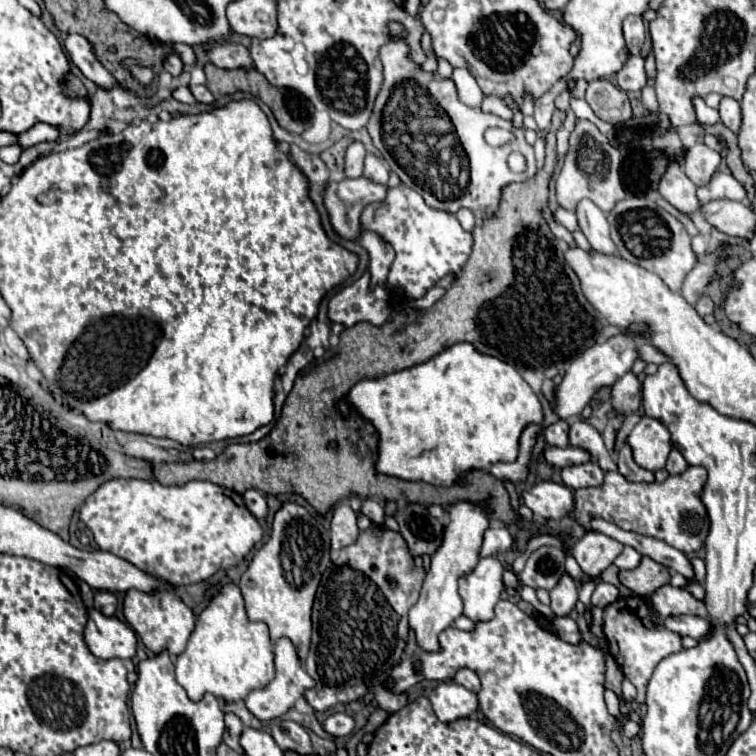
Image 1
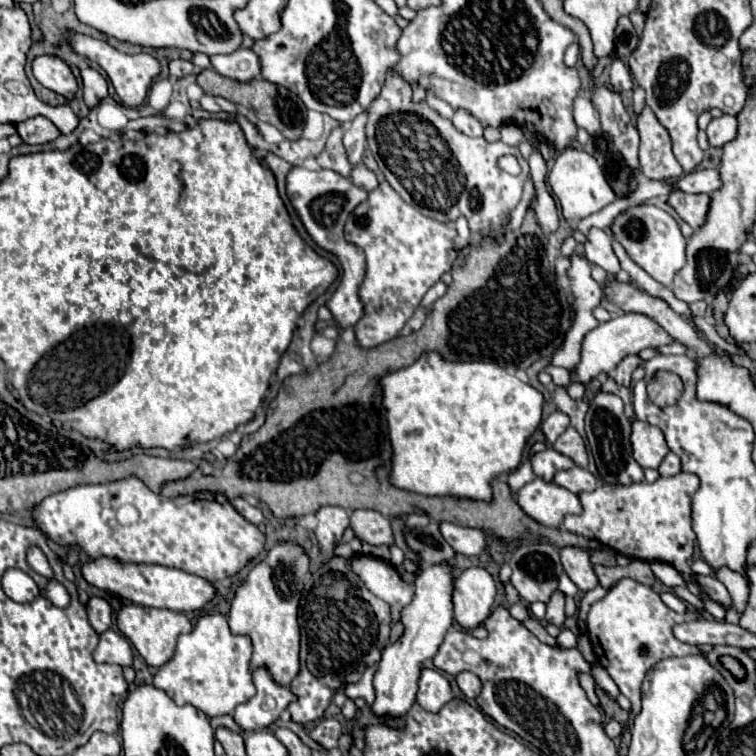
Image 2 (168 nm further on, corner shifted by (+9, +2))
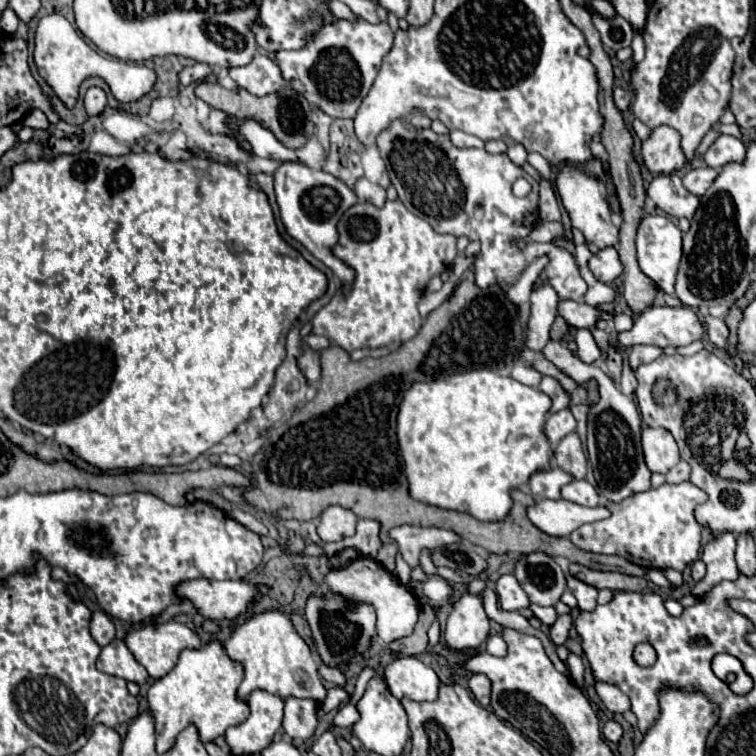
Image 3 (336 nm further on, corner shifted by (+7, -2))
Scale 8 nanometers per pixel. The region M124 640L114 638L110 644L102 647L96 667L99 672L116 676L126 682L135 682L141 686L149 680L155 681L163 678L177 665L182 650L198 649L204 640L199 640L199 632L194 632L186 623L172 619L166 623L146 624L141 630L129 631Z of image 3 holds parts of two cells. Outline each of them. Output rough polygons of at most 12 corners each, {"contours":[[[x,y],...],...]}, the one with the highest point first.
{"contours":[[[176,619],[129,631],[124,641],[151,681],[198,649],[199,632]],[[125,641],[102,647],[99,672],[139,686],[149,681]]]}

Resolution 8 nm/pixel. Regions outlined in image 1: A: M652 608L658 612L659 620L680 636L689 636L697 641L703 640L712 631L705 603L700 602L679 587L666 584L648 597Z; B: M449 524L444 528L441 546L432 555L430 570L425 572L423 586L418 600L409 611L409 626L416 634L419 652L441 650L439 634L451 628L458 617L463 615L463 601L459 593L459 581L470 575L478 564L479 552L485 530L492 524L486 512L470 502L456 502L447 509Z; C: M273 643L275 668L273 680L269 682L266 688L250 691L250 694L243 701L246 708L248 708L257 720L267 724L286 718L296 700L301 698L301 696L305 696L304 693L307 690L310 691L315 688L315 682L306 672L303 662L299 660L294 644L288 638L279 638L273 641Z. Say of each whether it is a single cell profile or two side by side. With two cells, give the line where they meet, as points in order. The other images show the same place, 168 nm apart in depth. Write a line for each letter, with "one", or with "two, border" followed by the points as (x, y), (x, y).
A: two, border (708, 619), (691, 614), (679, 614), (665, 617), (661, 621)
B: one
C: one

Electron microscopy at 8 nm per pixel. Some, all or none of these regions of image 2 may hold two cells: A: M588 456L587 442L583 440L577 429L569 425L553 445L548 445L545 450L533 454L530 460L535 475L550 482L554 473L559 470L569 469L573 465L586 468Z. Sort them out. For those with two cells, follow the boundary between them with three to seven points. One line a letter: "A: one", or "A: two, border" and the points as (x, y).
A: two, border (551, 447), (567, 455), (575, 464)

